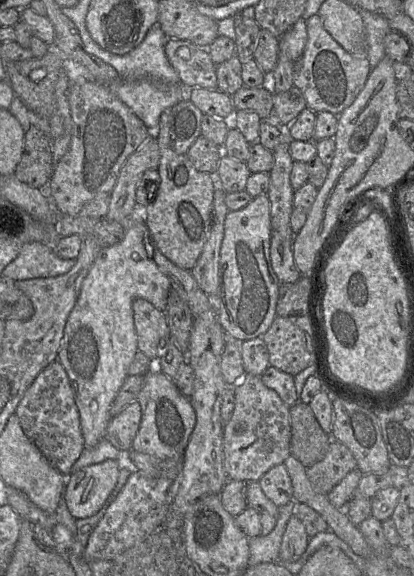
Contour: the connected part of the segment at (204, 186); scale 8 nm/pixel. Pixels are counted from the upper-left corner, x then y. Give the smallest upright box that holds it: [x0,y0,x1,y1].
[138,109,216,271]

